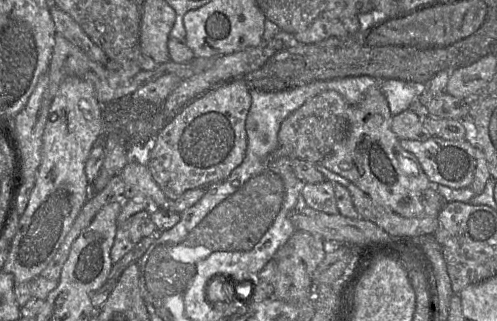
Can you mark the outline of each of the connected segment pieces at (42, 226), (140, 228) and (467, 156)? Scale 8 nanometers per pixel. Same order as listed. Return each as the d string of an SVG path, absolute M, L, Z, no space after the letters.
M70 76L67 77L60 85L53 101L50 106L50 110L48 113L48 118L45 124L44 133L42 136L42 152L41 152L41 163L39 165L39 168L36 172L36 181L33 189L31 190L28 204L26 206L25 211L23 214L20 215L19 223L18 223L18 229L17 232L12 239L10 250L7 256L7 259L2 267L2 270L6 273L11 273L14 277L15 283L22 283L22 282L30 282L36 277L40 275L40 273L44 270L44 268L48 265L50 260L55 255L56 251L60 247L61 243L63 242L65 236L71 229L76 217L78 216L79 212L81 211L82 207L86 203L86 201L89 199L91 195L91 184L89 183L86 174L85 174L85 165L87 162L87 159L89 157L89 154L95 144L99 142L100 139L103 139L102 137L102 105L98 102L95 89L93 85L83 80L79 77Z
M141 211L130 216L117 227L115 240L110 251L113 263L118 262L144 237L156 235L159 231L150 217L149 211Z
M432 136L426 141L401 139L400 146L418 159L424 173L431 182L454 189L465 188L471 185L476 166L476 146L472 138L444 140Z

